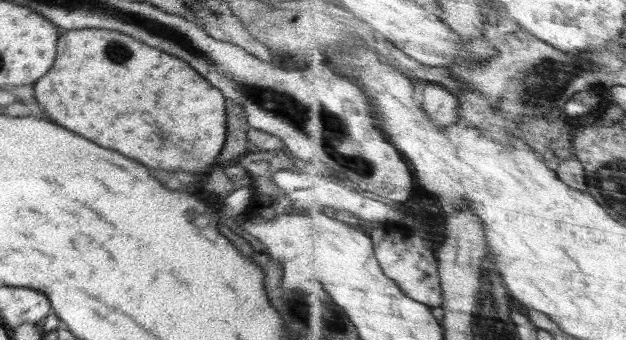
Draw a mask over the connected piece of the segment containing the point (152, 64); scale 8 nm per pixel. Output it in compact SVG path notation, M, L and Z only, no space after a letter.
M88 28L62 34L58 38L56 62L34 84L34 98L56 124L156 170L210 172L208 166L214 166L226 138L226 106L220 90L212 88L184 60L115 30Z

